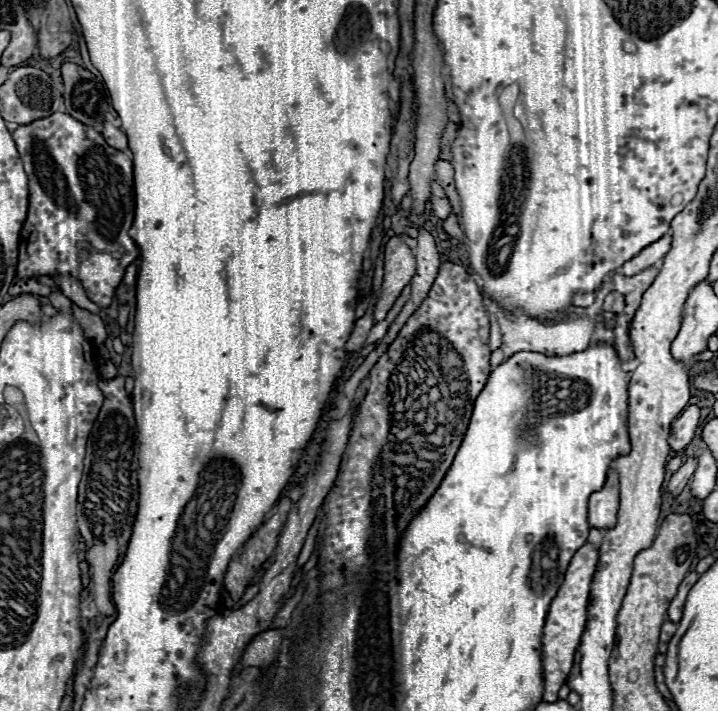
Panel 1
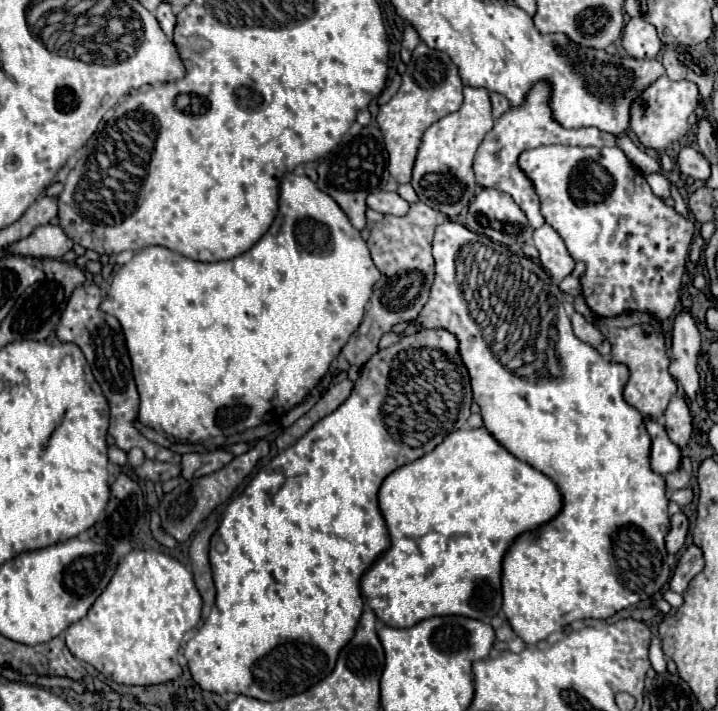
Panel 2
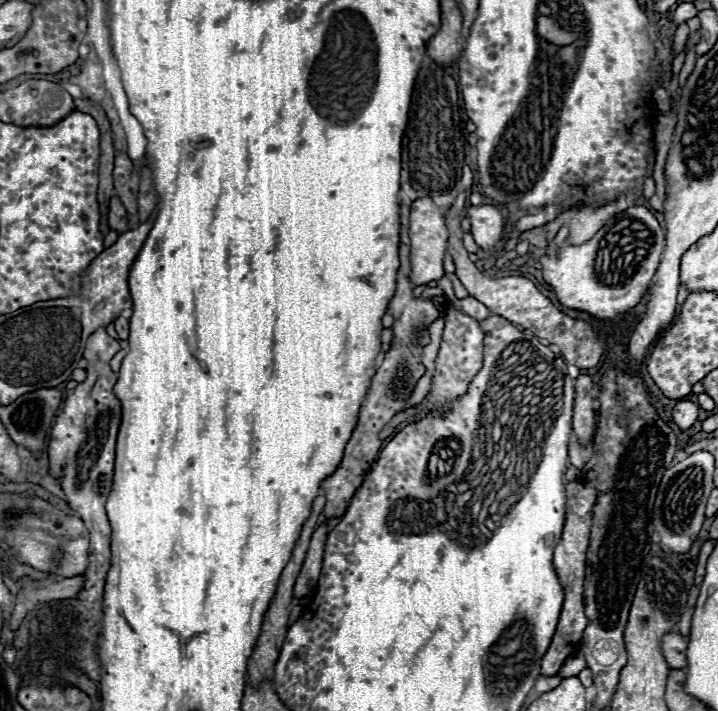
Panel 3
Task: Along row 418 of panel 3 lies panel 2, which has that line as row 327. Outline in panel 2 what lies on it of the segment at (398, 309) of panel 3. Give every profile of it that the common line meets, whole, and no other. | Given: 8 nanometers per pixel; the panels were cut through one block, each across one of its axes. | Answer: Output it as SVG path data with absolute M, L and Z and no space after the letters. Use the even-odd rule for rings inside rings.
M416 202L410 206L410 212L406 216L384 216L372 226L368 250L382 276L374 284L374 292L368 302L368 310L362 324L338 354L340 370L348 370L348 366L366 364L366 360L370 360L370 356L378 352L378 340L386 332L390 332L394 324L414 320L424 308L430 294L430 284L434 280L434 258L430 252L434 224L438 224L438 214L430 206Z

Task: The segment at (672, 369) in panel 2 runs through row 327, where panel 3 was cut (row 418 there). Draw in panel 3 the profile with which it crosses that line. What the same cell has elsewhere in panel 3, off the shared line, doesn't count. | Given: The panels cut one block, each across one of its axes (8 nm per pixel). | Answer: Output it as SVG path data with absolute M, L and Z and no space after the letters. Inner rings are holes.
M680 400L672 410L672 418L674 418L676 426L686 430L698 420L698 406L690 400Z

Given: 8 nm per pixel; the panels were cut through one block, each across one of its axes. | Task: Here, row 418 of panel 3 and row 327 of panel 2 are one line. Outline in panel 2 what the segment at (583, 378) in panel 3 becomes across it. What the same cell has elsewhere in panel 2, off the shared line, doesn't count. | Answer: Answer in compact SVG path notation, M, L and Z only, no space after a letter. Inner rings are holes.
M578 312L572 314L572 328L580 340L592 344L604 358L610 358L610 344L606 342L604 334L594 324L586 322L586 318L582 314L578 314Z

